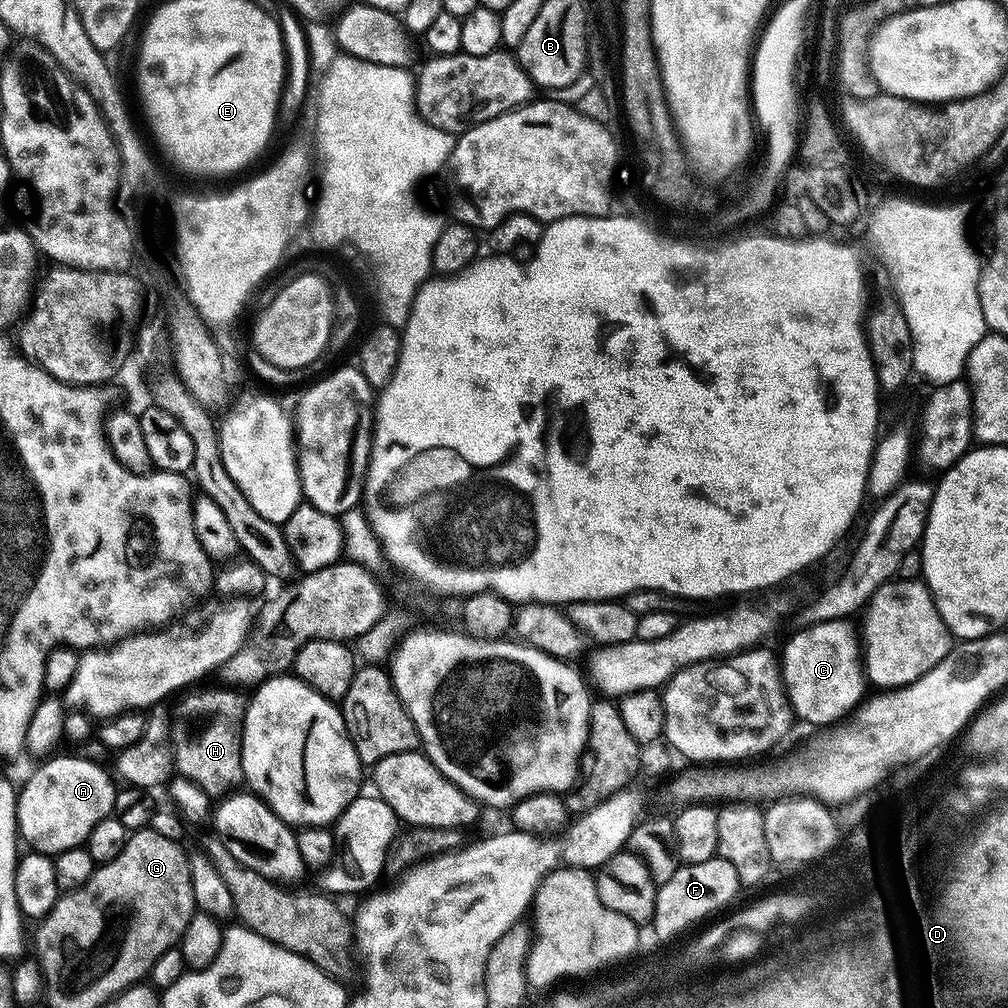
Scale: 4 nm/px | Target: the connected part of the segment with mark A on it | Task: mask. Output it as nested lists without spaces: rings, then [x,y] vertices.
[[[55,756],[37,763],[40,765],[33,770],[24,789],[19,789],[16,798],[19,839],[23,843],[25,840],[29,849],[45,854],[81,847],[90,830],[113,815],[118,791],[117,785],[112,785],[113,777],[108,777],[92,761],[83,760],[80,756]]]

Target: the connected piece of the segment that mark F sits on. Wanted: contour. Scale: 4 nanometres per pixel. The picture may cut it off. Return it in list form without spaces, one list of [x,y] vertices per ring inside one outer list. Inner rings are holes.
[[[713,858],[697,864],[681,864],[670,882],[657,887],[656,909],[652,914],[650,928],[656,931],[658,939],[668,940],[715,912],[723,913],[723,908],[735,898],[736,891],[741,891],[741,888],[738,874],[734,866],[730,866],[730,862]]]

